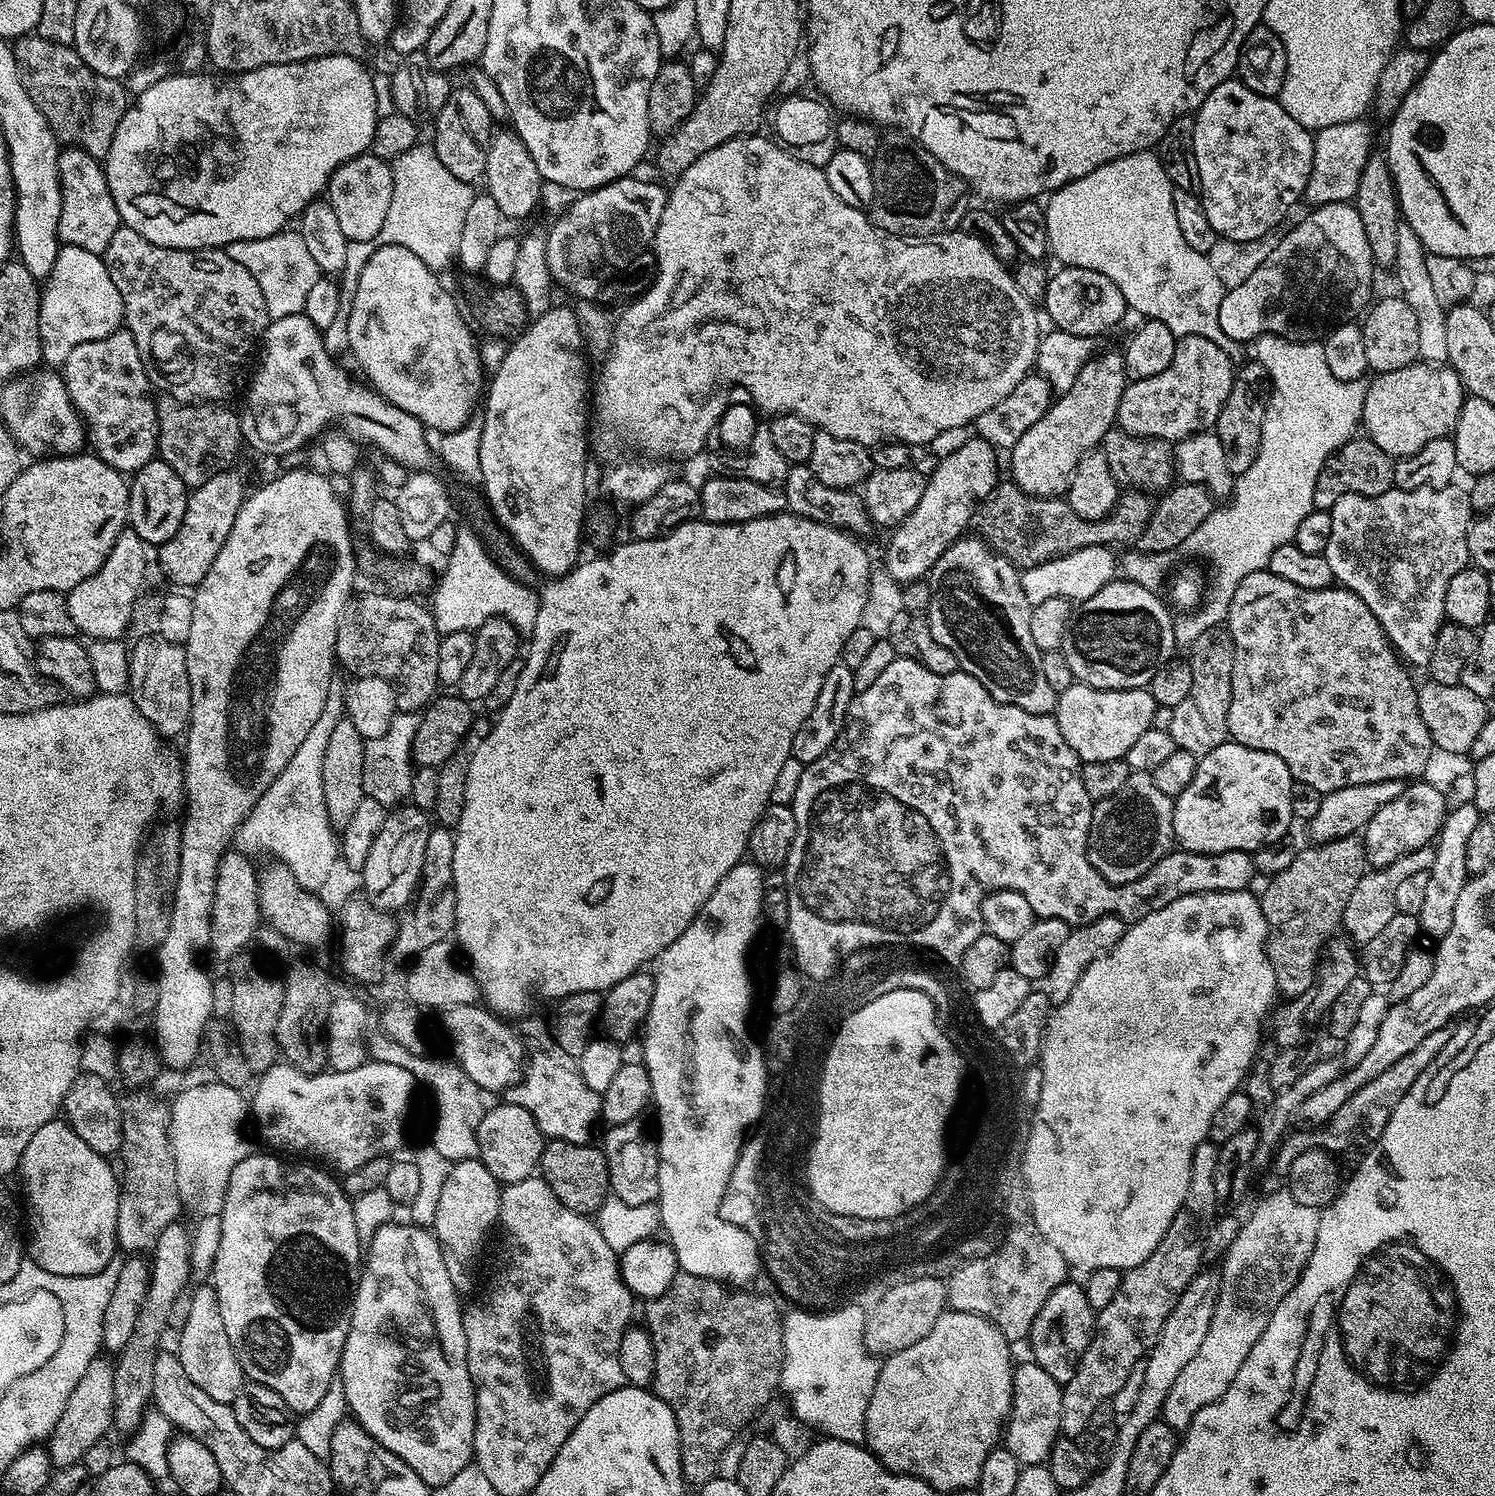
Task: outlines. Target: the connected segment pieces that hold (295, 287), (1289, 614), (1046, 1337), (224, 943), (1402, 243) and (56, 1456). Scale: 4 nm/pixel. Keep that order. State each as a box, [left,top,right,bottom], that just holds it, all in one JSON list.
[[226,230,322,321],[1226,570,1434,794],[1030,1282,1098,1386],[210,850,262,960],[1392,222,1448,364],[46,1354,114,1468]]

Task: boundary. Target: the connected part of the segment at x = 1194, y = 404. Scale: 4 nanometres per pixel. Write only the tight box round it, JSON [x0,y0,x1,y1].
[1116,336,1234,442]

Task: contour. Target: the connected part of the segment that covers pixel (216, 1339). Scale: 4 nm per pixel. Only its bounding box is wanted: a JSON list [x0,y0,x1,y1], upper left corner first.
[174,1282,246,1405]

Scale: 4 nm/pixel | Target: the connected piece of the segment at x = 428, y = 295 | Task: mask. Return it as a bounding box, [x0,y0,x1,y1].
[346,244,486,434]

